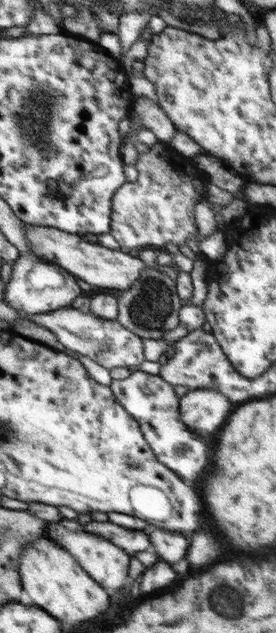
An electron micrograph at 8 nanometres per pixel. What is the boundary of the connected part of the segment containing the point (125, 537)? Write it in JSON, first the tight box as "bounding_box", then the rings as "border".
{"bounding_box":[85,521,157,554],"border":[[[92,521],[86,524],[85,528],[92,533],[103,534],[104,537],[111,538],[113,542],[119,542],[119,546],[123,546],[129,554],[137,554],[137,552],[143,552],[143,550],[157,552],[157,548],[153,546],[151,536],[147,532],[125,528],[125,526],[110,521]]]}

